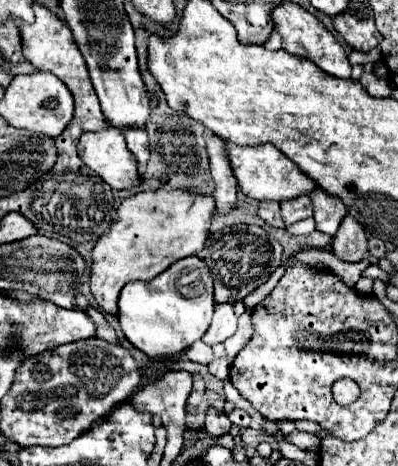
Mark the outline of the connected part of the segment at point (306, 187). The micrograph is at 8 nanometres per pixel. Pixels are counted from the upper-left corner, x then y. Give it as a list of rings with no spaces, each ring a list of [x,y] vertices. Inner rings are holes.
[[[227,142],[227,146],[229,146],[231,168],[245,196],[255,200],[283,202],[283,200],[295,200],[315,190],[315,182],[303,176],[301,170],[289,158],[283,158],[283,154],[275,150],[275,146],[235,146],[233,142]]]

